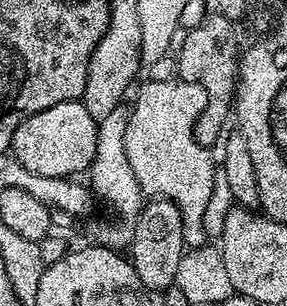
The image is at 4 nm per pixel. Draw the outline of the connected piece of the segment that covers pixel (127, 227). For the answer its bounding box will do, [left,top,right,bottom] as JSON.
[87,114,143,250]

